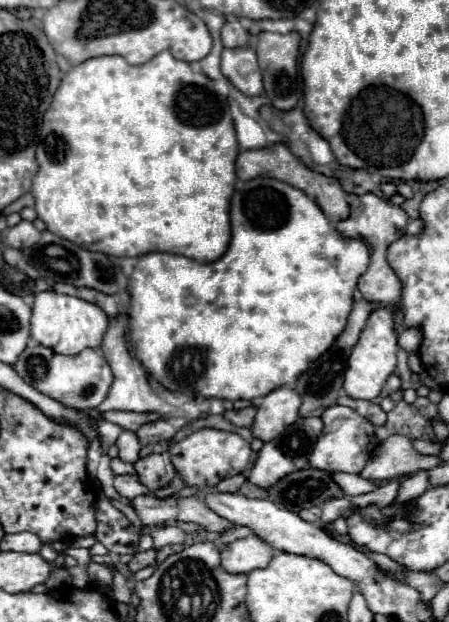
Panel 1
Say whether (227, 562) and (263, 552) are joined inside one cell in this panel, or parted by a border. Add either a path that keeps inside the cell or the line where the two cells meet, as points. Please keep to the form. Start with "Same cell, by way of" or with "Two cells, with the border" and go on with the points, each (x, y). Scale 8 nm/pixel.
Same cell, by way of (244, 550)

